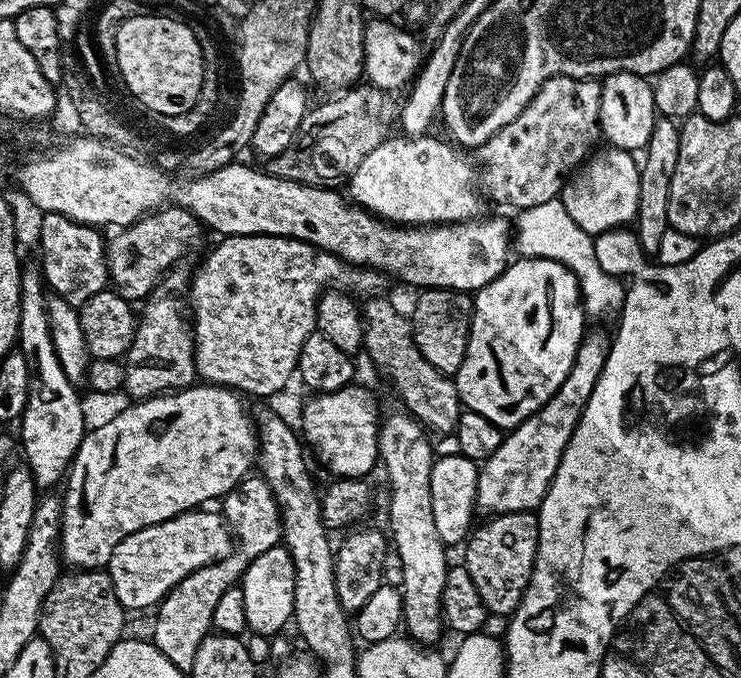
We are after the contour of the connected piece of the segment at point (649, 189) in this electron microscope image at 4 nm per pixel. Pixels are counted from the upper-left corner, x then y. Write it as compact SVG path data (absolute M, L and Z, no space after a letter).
M657 115L654 130L650 130L650 142L642 150L639 161L638 210L634 221L634 231L645 254L654 254L669 228L670 181L674 178L674 166L678 166L678 146L680 145L680 124L675 119Z

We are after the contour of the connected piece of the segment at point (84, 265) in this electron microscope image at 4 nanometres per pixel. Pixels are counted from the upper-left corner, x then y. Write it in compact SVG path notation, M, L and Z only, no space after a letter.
M46 212L43 213L39 217L40 220L40 257L38 257L38 263L44 273L44 282L45 285L50 289L51 295L55 297L55 299L61 300L62 302L66 302L70 307L75 308L77 310L80 309L82 305L86 302L90 302L90 298L94 298L94 294L98 294L99 292L105 291L109 287L110 281L108 278L108 257L106 255L106 240L102 235L100 237L101 229L99 227L93 226L91 224L79 224L76 220L71 220L70 218L66 218L62 214L58 214L57 212Z

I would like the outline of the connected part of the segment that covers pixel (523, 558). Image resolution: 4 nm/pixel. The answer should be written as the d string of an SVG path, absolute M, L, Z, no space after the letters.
M535 511L501 512L485 520L488 521L481 528L476 526L471 529L462 548L462 566L470 574L470 578L474 578L474 586L478 586L478 594L489 613L493 617L508 618L519 606L532 577L538 554L540 518Z

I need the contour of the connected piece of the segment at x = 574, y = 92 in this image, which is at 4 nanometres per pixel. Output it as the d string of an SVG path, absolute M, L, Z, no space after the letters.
M579 76L547 80L514 122L502 126L481 148L475 149L475 159L478 164L480 159L481 164L478 184L483 195L515 210L557 199L564 181L588 159L597 147L596 139L601 139L600 86L599 79Z

